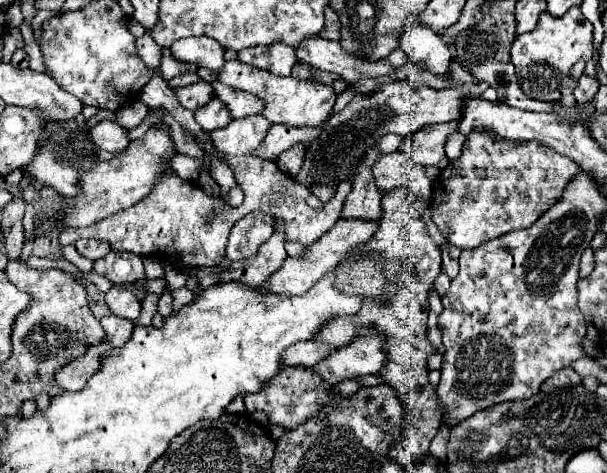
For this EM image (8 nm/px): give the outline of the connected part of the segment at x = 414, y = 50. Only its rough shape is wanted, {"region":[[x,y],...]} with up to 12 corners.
{"region":[[413,17],[401,47],[413,65],[449,79],[449,45]]}

